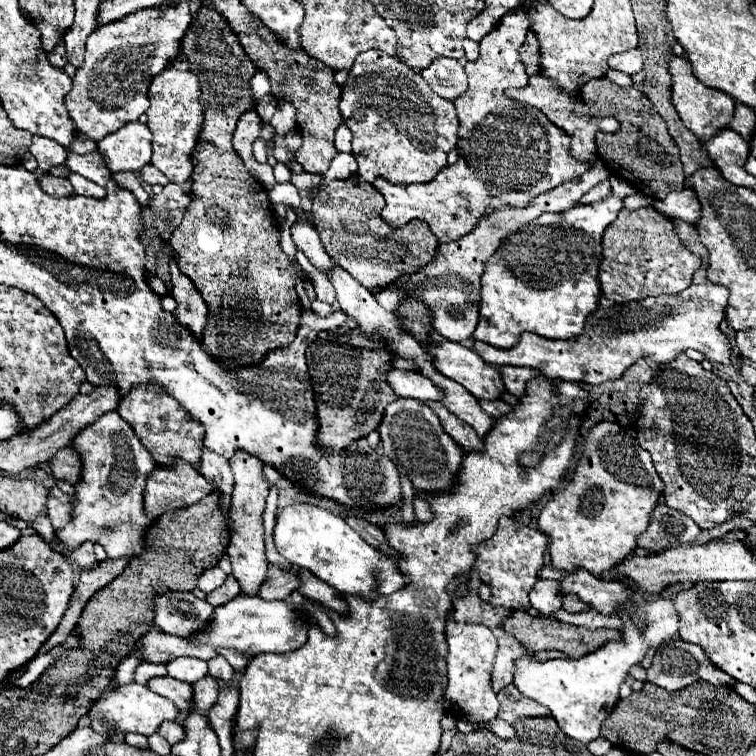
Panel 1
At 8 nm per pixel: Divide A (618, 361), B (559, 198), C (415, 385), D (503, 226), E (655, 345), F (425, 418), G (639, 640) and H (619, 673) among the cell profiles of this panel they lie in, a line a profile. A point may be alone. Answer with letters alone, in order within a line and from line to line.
A E
B D
C
F
G H

